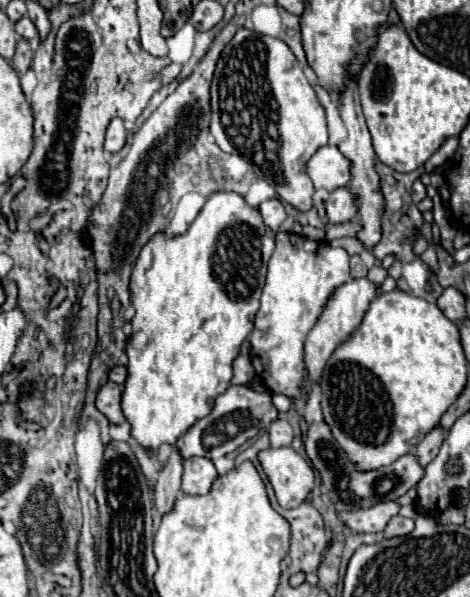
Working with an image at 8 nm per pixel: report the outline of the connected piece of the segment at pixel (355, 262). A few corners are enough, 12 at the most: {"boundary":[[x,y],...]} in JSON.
{"boundary":[[358,255],[350,259],[351,276],[366,277],[368,268]]}

